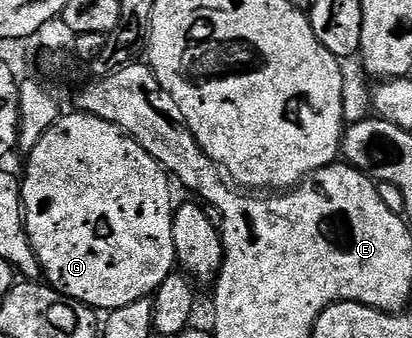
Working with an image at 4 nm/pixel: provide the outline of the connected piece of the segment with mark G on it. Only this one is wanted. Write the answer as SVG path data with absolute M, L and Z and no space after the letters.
M73 111L59 116L57 123L38 140L36 147L29 150L26 161L26 174L21 174L22 211L26 218L26 234L36 251L36 259L42 264L45 280L54 288L60 290L65 297L76 299L80 303L90 306L95 311L109 311L128 307L128 303L136 303L141 297L150 297L155 289L168 279L168 275L175 272L176 254L174 252L174 211L176 200L170 194L172 178L140 143L136 143L123 129L108 123L104 119L94 117L91 113Z

